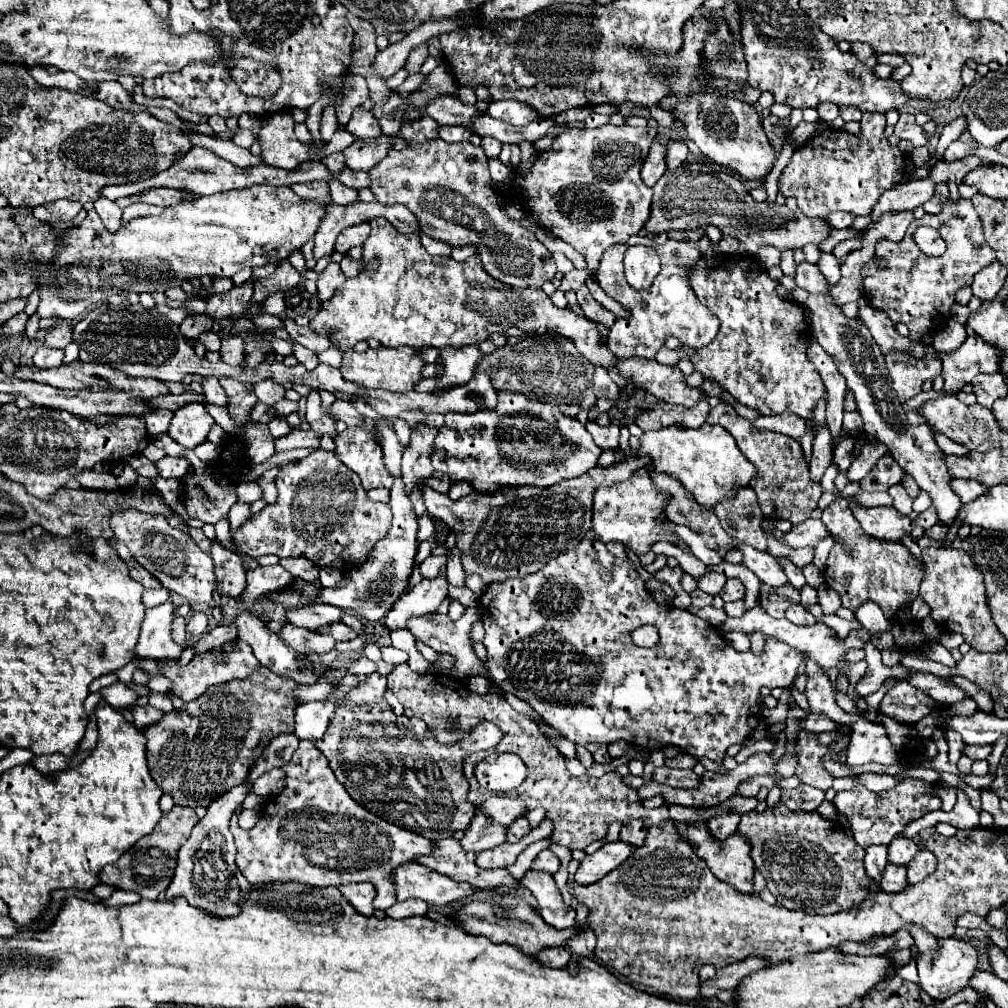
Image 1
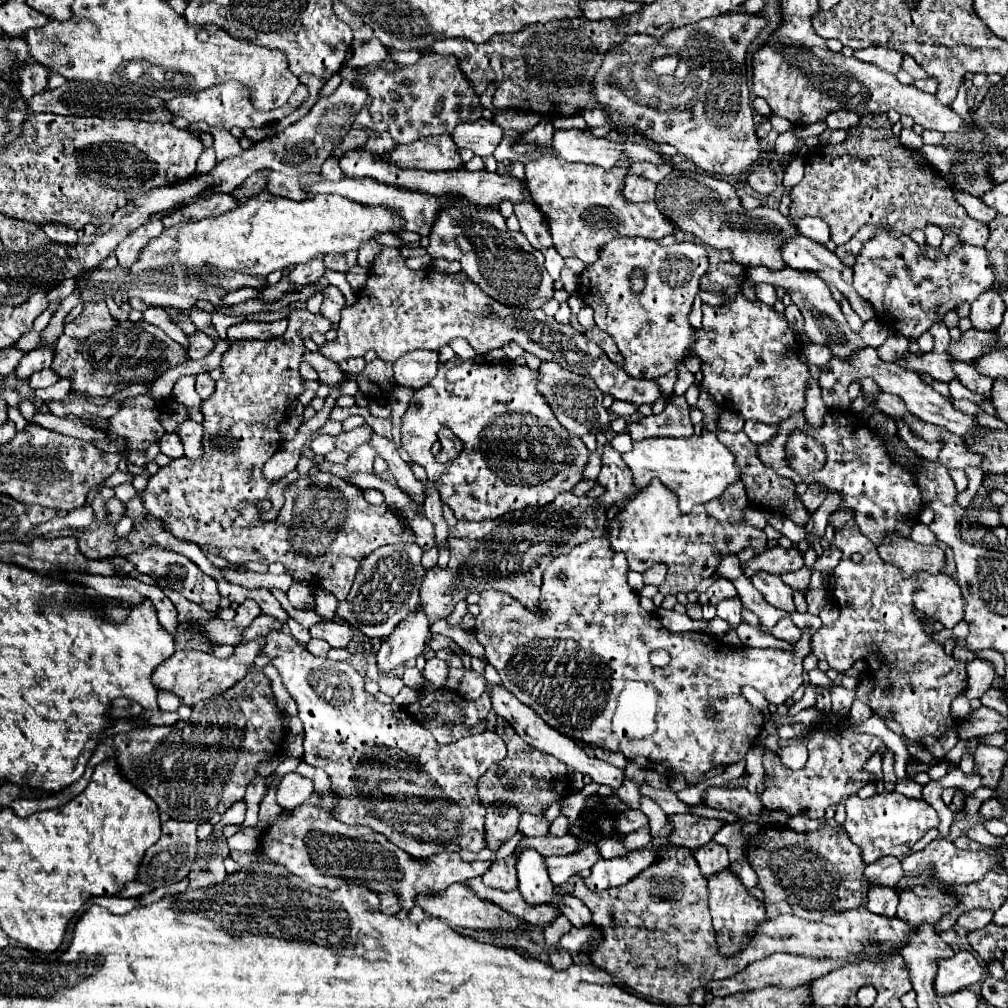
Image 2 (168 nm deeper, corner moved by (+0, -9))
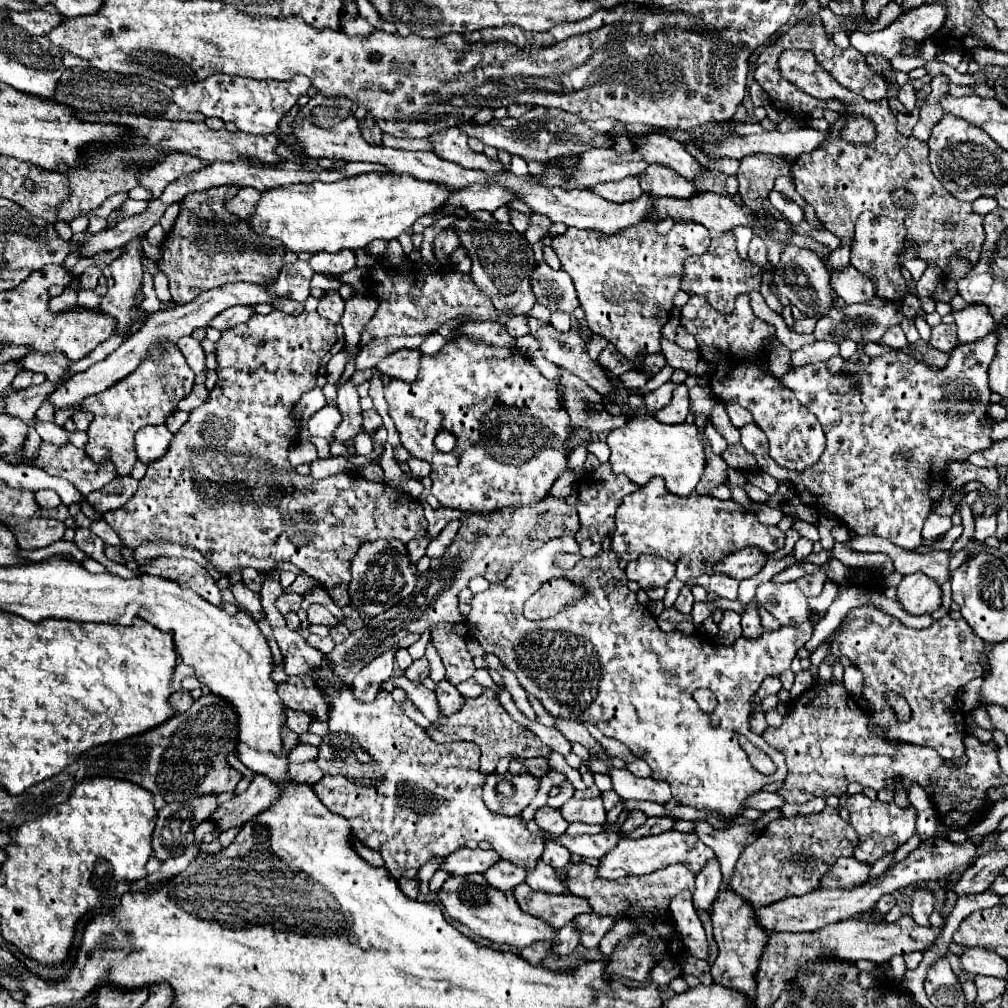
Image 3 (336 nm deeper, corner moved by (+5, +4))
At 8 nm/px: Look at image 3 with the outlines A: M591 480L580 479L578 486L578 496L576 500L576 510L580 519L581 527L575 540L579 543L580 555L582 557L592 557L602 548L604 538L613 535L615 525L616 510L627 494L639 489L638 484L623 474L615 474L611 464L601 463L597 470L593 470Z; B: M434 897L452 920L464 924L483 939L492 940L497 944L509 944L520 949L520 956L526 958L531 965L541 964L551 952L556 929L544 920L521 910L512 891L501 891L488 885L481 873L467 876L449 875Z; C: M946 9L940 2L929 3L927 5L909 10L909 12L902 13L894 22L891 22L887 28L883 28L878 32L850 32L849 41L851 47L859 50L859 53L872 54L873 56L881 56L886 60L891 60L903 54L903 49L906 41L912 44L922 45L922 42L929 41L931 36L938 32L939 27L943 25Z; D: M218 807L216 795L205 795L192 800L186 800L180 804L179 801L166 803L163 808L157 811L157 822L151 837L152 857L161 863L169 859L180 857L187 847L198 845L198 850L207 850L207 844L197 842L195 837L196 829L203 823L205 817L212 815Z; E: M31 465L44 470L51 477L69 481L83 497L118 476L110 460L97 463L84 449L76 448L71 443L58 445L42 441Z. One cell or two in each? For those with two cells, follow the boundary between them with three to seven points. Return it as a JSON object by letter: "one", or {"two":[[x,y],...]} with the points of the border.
{"A":"one","B":{"two":[[551,941],[547,939],[534,941],[520,949]]},"C":"one","D":"one","E":"one"}

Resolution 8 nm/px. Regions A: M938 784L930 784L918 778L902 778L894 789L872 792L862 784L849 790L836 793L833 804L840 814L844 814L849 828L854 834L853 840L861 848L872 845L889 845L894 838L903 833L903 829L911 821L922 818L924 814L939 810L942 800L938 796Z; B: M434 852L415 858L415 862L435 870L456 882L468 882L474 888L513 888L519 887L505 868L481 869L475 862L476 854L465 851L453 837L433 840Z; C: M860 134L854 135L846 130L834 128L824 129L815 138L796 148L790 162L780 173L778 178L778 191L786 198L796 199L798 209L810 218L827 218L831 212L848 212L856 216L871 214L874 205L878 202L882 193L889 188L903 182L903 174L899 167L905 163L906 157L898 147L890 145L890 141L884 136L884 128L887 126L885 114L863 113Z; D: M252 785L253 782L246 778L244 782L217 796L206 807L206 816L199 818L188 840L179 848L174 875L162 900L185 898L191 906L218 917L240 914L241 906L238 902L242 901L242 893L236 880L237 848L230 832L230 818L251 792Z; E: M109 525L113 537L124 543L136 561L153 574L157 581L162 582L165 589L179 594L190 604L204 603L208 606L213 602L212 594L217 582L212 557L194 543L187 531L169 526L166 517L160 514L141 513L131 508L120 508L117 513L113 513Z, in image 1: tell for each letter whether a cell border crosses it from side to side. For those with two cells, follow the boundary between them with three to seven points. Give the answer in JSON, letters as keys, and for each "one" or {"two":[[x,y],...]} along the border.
{"A":"one","B":"one","C":"one","D":"one","E":"one"}

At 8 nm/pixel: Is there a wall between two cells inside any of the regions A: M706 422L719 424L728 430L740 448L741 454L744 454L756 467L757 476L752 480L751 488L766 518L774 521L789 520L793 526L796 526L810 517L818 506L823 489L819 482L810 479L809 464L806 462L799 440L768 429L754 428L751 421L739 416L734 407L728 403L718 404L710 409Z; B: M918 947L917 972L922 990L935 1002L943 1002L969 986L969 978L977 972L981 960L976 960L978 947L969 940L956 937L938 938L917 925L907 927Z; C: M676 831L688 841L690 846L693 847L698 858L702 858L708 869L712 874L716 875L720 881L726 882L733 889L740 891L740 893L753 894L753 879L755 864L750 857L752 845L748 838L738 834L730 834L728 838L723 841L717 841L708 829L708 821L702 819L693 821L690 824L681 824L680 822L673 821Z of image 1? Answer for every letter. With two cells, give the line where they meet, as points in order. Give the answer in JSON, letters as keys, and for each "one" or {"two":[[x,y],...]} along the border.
{"A":"one","B":"one","C":"one"}

